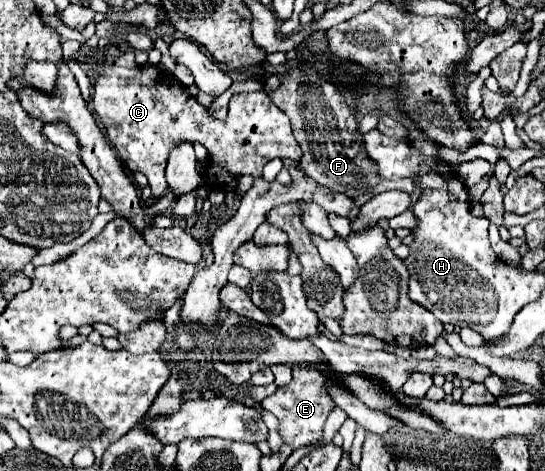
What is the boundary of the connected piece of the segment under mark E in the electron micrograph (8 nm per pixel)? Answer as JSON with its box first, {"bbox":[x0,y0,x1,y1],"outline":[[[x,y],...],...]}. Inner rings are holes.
{"bbox":[261,366,335,450],"outline":[[[293,366],[293,380],[287,386],[277,388],[277,392],[265,398],[261,404],[265,410],[273,412],[279,418],[281,422],[279,434],[283,442],[289,444],[293,450],[307,446],[311,442],[317,442],[321,438],[321,428],[329,412],[335,408],[333,398],[325,394],[325,378],[321,376],[321,372],[313,368],[301,368],[301,366]]]}

